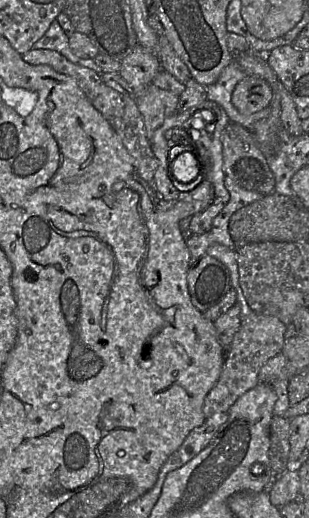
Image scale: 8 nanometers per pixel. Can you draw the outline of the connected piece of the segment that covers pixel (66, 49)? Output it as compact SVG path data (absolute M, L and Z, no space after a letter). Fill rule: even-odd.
M55 19L45 34L33 45L32 49L48 49L57 51L72 63L92 69L97 73L102 74L102 70L96 64L94 59L82 59L72 52L68 43L68 37L69 36L65 34Z

